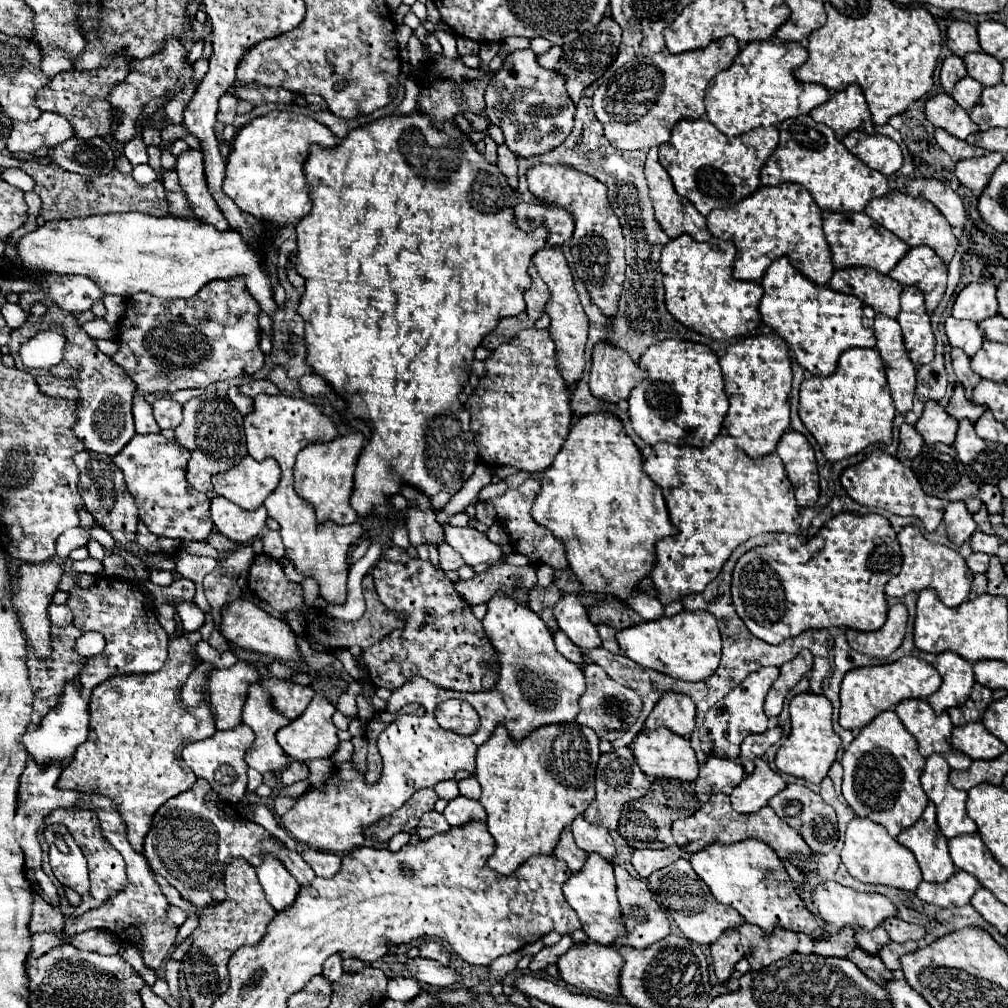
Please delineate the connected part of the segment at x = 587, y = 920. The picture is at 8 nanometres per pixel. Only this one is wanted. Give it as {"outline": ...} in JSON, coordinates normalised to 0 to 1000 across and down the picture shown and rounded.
{"outline":[[[583,847],[577,863],[573,863],[573,867],[565,867],[565,871],[560,875],[560,891],[571,903],[583,933],[603,938],[603,937],[609,937],[609,933],[621,925],[615,913],[617,909],[615,897],[611,893],[609,863],[607,863],[607,857],[601,855],[595,847]]]}

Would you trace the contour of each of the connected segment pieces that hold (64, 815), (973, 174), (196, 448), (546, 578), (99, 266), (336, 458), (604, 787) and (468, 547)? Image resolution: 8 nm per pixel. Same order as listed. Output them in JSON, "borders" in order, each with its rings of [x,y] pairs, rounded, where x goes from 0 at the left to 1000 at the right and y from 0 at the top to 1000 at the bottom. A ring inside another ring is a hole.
{"borders":[[[[56,804],[54,808],[50,808],[45,812],[44,819],[39,823],[38,830],[42,842],[42,863],[46,865],[47,869],[52,871],[52,875],[60,883],[58,885],[58,903],[63,909],[79,911],[81,907],[85,907],[87,903],[95,901],[97,897],[101,899],[105,895],[105,891],[109,891],[109,889],[113,889],[113,887],[123,883],[123,879],[125,879],[125,855],[121,855],[121,847],[117,847],[117,843],[113,843],[109,837],[103,835],[101,823],[97,823],[97,813],[93,812],[93,804]],[[58,815],[63,817],[71,825],[73,833],[79,837],[79,841],[81,841],[81,845],[83,845],[83,849],[87,853],[87,863],[89,863],[89,882],[81,889],[81,897],[79,899],[71,899],[71,907],[67,907],[67,895],[65,895],[65,891],[62,887],[62,879],[60,879],[60,875],[56,875],[56,869],[54,869],[50,857],[48,857],[48,837],[46,837],[43,830],[45,820],[50,819],[50,817],[58,817]],[[99,885],[103,885],[105,891],[101,891]]],[[[980,151],[972,157],[962,157],[962,159],[952,159],[948,163],[948,177],[960,185],[966,190],[974,190],[982,179],[982,175],[986,173],[986,169],[990,167],[990,163],[996,161],[996,153],[994,151]]],[[[198,391],[183,401],[183,415],[175,425],[175,437],[190,448],[185,474],[194,486],[208,488],[210,472],[234,462],[244,452],[244,433],[240,415],[242,413],[224,393],[220,395],[214,391]]],[[[536,560],[532,565],[534,565],[534,579],[536,581],[546,581],[548,573],[550,573],[550,563],[544,562],[544,560]]],[[[139,210],[125,212],[109,212],[109,214],[87,214],[87,216],[69,216],[69,218],[52,218],[42,222],[30,232],[24,232],[16,242],[16,256],[30,268],[40,268],[48,272],[79,272],[95,280],[105,292],[119,292],[123,296],[135,290],[147,290],[151,294],[173,298],[173,296],[190,296],[196,288],[214,276],[234,276],[242,274],[248,292],[260,304],[268,315],[276,302],[270,294],[270,284],[266,280],[264,270],[260,268],[260,252],[258,246],[248,246],[236,230],[216,230],[212,224],[204,224],[194,218],[181,216],[153,216]]],[[[347,429],[341,433],[335,433],[327,438],[315,438],[300,444],[294,454],[294,488],[312,500],[313,512],[317,518],[329,516],[333,520],[351,520],[355,518],[353,506],[347,502],[347,490],[351,482],[351,464],[353,456],[357,452],[357,446],[361,442],[359,429]]],[[[613,742],[613,744],[607,744],[607,746],[599,746],[599,748],[595,748],[595,756],[593,756],[593,762],[591,762],[591,792],[581,802],[579,812],[587,817],[599,819],[603,823],[611,823],[617,800],[621,796],[629,794],[629,792],[639,790],[645,784],[645,780],[647,780],[647,776],[633,762],[625,742]]],[[[442,522],[440,524],[442,538],[458,552],[458,556],[466,562],[472,562],[476,558],[486,558],[492,560],[498,554],[496,542],[488,540],[482,530],[474,528],[472,524],[460,522],[460,524],[450,524]]]]}

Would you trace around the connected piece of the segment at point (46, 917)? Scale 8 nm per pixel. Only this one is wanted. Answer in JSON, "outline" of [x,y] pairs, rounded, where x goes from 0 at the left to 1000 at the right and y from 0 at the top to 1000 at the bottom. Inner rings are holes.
{"outline":[[[33,882],[32,888],[32,910],[28,919],[29,924],[31,926],[54,925],[56,928],[62,927],[63,908],[46,896]]]}

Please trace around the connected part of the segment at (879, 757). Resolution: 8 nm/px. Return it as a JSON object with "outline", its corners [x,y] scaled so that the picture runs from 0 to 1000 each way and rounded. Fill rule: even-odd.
{"outline":[[[879,704],[857,720],[837,744],[835,788],[851,810],[861,810],[875,817],[883,829],[891,829],[897,821],[911,815],[921,798],[921,790],[913,778],[917,756],[919,752],[911,746],[907,730],[897,722],[889,706]]]}

